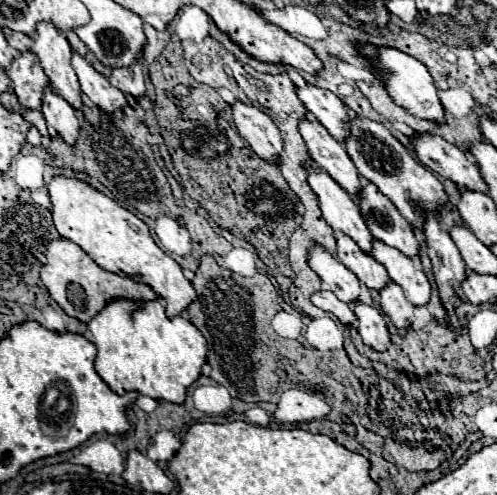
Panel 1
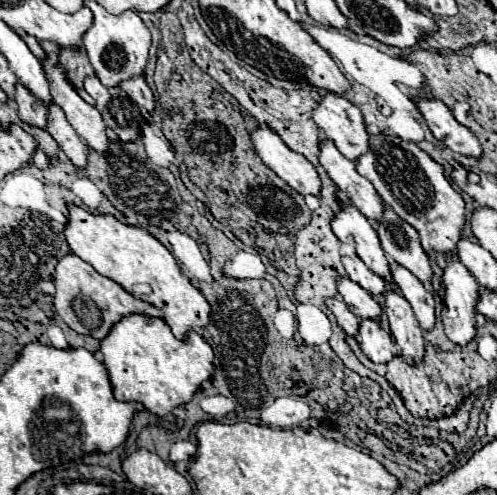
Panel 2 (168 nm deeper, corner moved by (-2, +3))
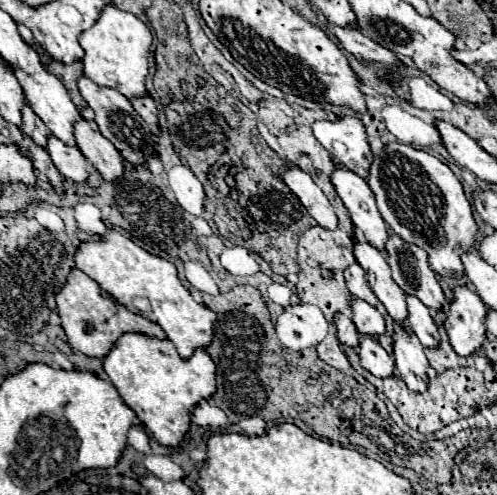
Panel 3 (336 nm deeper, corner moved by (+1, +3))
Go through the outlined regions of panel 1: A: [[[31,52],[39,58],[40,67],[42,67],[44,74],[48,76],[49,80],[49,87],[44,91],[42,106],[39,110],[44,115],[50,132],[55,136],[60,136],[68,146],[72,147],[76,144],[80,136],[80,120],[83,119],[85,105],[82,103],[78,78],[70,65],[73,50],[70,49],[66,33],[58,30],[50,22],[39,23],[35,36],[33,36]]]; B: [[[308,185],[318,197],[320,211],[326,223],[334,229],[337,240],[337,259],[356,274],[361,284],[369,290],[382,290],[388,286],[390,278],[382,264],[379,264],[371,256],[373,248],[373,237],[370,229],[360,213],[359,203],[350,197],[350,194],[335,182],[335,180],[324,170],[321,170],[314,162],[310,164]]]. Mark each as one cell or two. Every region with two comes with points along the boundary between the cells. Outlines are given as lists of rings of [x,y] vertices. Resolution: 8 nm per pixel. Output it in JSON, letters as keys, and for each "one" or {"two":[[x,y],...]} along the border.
{"A":{"two":[[48,87],[73,109],[79,120]]},"B":{"two":[[335,233],[345,233],[361,249],[370,254]]}}

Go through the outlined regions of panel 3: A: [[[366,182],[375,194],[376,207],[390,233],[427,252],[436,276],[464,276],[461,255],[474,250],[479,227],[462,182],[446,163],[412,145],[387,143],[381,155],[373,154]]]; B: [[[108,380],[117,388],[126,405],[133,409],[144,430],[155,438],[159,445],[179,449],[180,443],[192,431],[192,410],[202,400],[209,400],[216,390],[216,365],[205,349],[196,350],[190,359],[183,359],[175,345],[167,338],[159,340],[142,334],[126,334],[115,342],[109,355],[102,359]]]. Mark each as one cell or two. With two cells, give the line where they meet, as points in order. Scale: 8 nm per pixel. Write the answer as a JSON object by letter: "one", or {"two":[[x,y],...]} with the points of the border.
{"A":"one","B":"one"}

